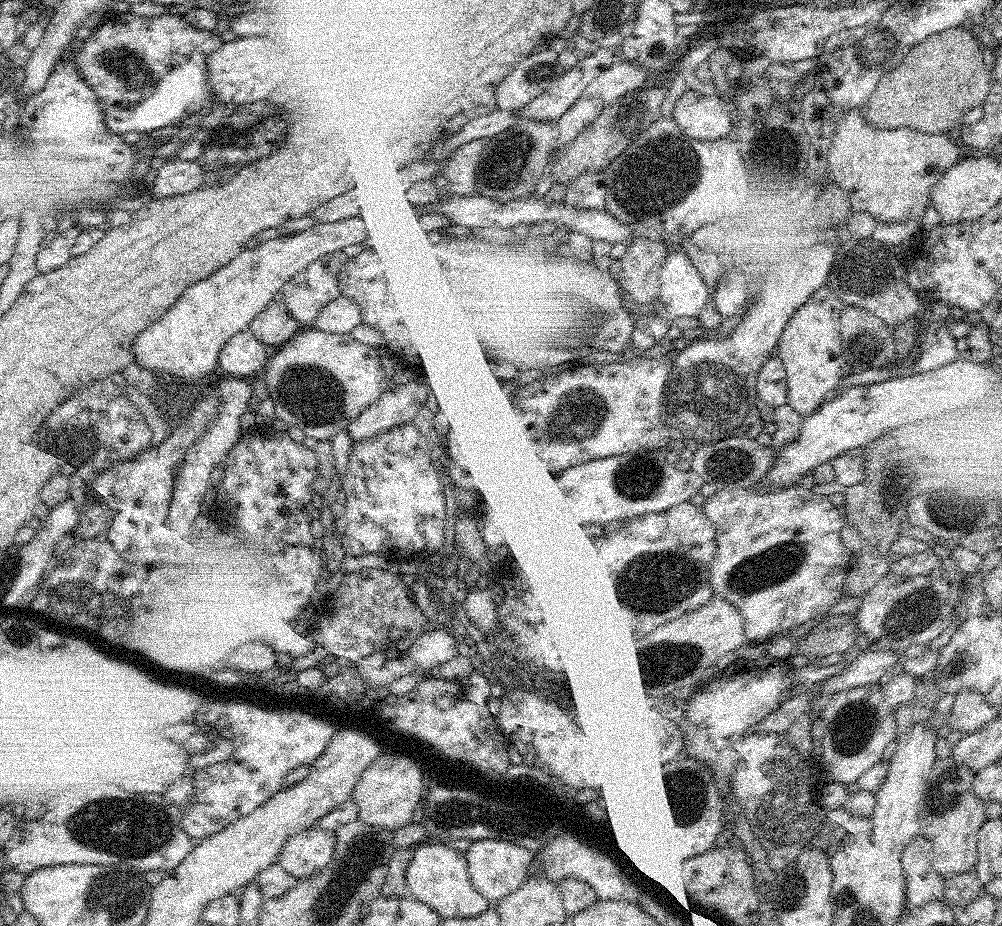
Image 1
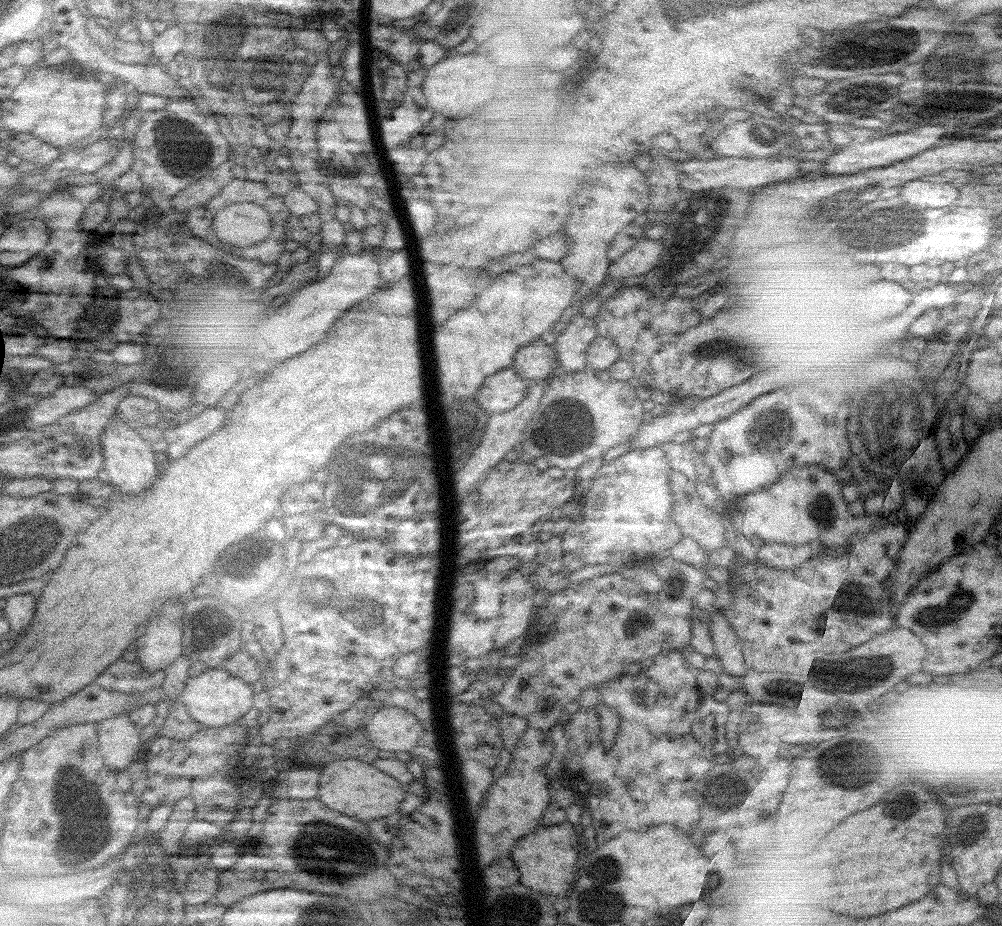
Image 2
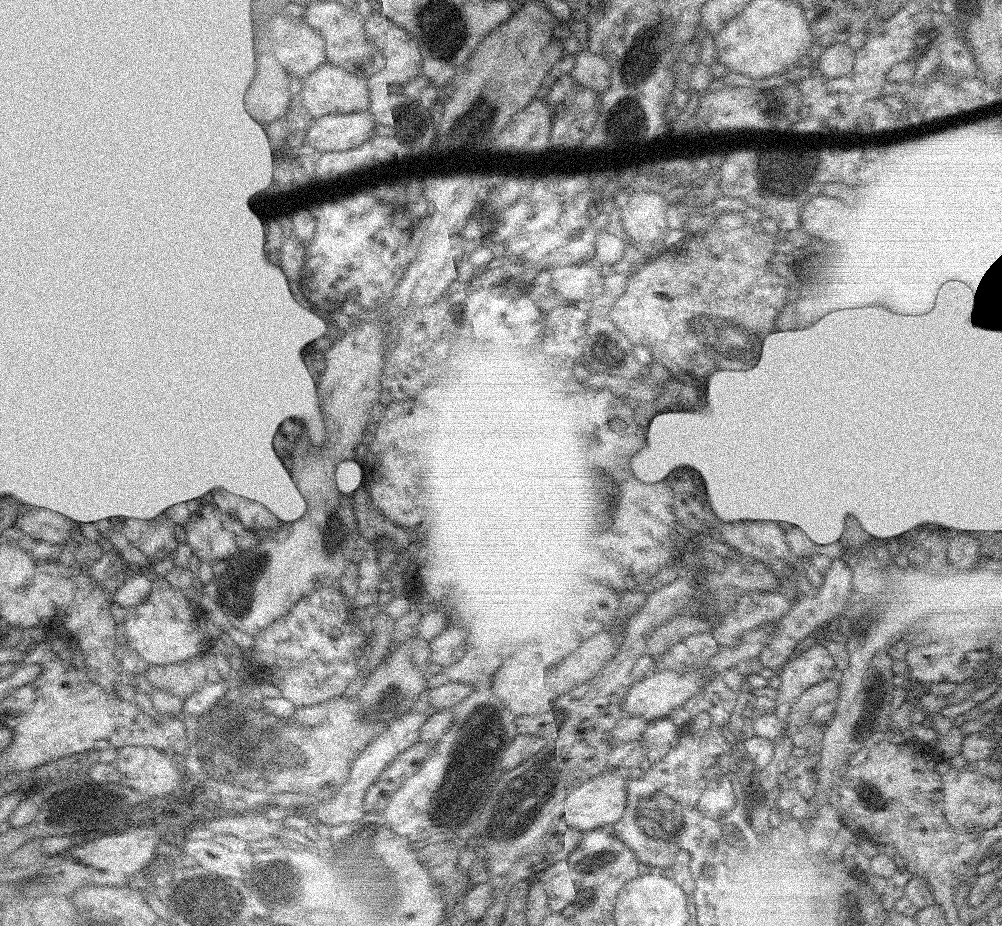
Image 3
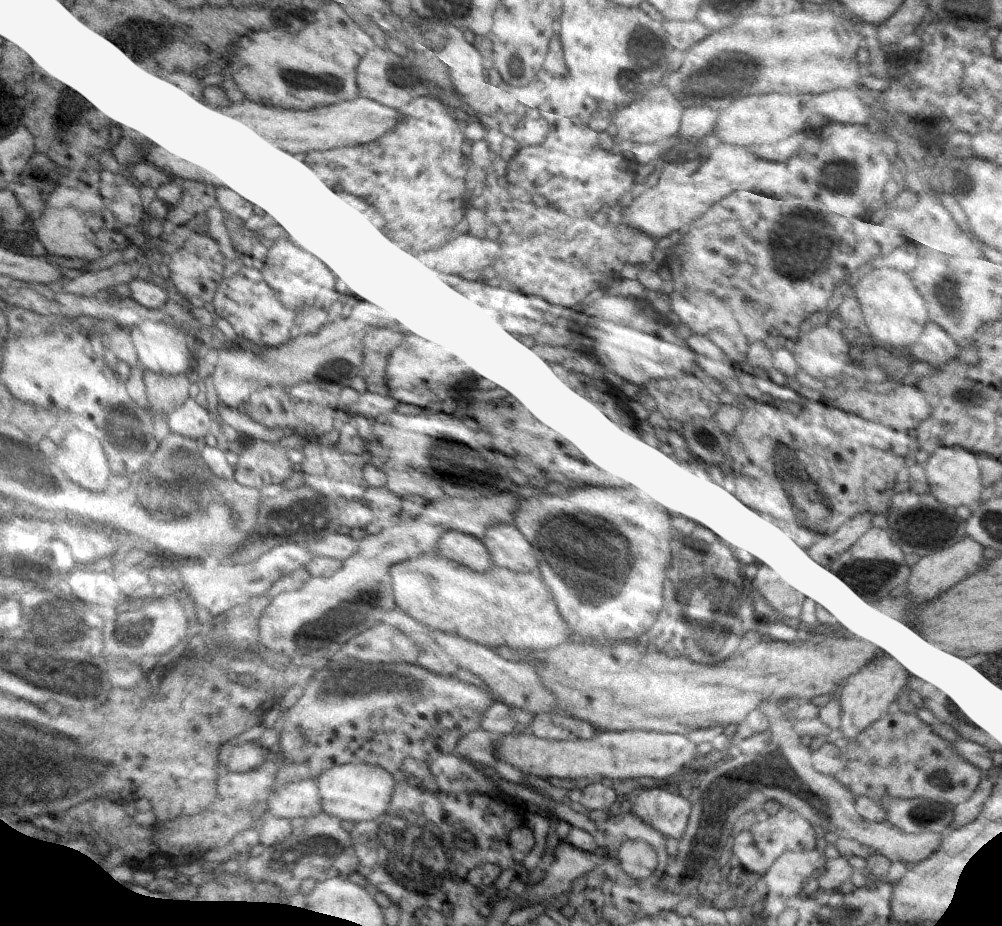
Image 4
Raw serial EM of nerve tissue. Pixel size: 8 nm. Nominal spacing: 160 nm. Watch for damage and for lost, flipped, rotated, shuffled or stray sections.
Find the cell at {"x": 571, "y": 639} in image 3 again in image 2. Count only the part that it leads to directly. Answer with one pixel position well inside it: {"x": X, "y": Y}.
{"x": 458, "y": 359}

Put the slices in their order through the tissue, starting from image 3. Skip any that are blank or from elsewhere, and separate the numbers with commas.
3, 4, 2, 1

